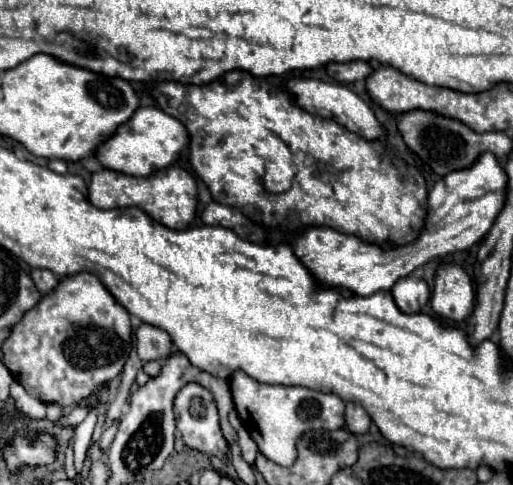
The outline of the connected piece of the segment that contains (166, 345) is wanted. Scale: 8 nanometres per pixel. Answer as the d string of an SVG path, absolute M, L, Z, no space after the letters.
M141 323L135 331L137 337L137 353L141 361L151 361L151 359L167 359L171 355L171 337L167 331Z

